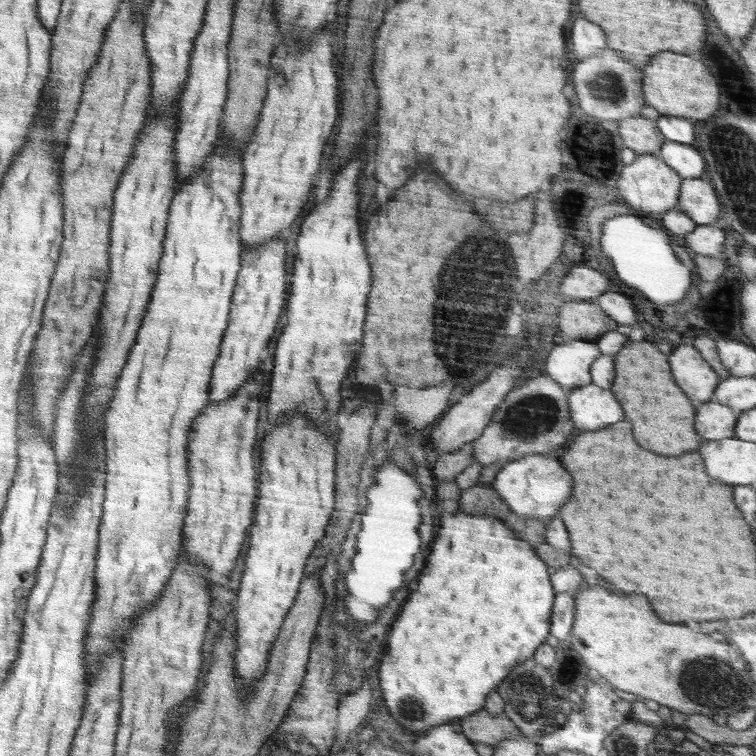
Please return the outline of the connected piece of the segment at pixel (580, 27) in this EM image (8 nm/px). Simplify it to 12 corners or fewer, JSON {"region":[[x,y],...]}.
{"region":[[580,18],[572,24],[574,58],[606,46],[604,31]]}

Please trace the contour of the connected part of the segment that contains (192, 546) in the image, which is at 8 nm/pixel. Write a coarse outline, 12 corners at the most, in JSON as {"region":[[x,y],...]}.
{"region":[[255,370],[189,437],[184,550],[231,576],[252,526]]}

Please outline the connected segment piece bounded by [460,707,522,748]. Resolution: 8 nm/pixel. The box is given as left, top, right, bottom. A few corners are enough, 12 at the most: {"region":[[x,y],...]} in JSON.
{"region":[[484,707],[461,718],[466,739],[492,748],[522,735],[504,713]]}

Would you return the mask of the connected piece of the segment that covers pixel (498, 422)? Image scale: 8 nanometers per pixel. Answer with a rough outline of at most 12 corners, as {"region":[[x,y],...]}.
{"region":[[543,375],[511,390],[473,441],[506,464],[560,448],[574,430],[564,389]]}

